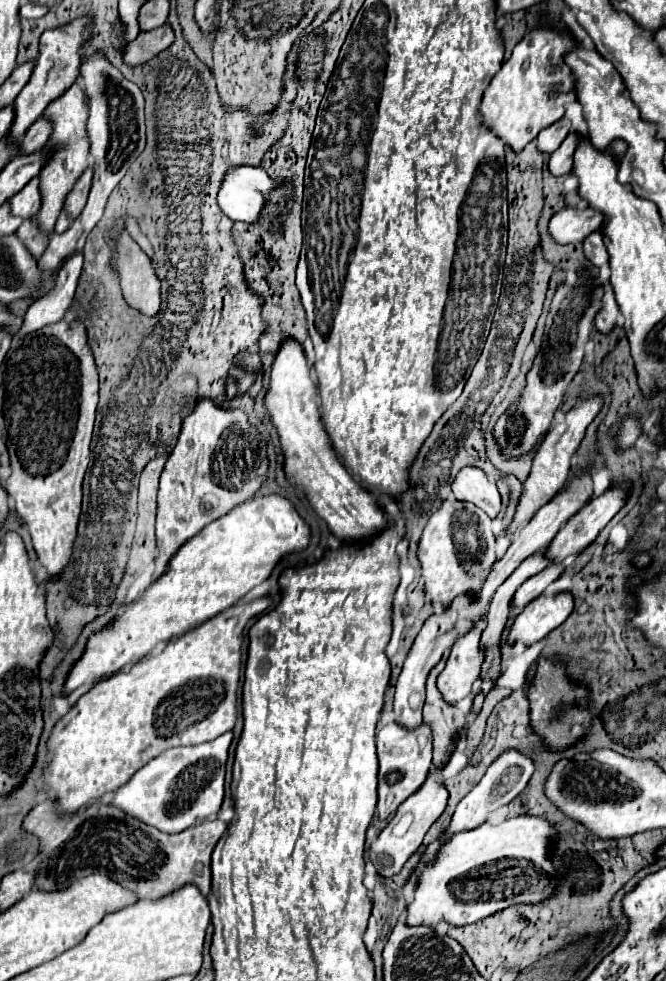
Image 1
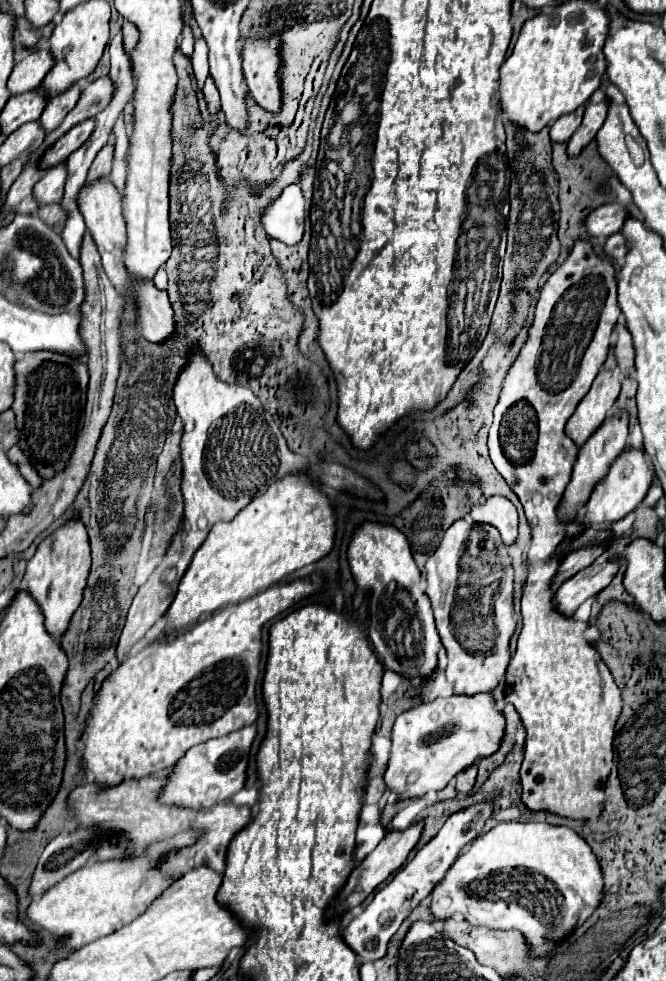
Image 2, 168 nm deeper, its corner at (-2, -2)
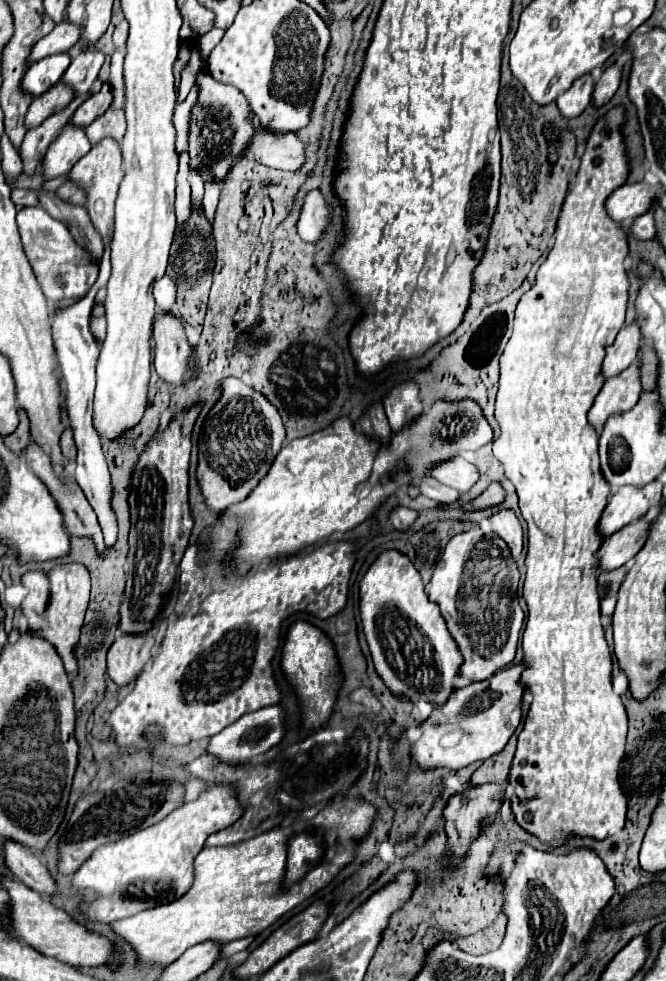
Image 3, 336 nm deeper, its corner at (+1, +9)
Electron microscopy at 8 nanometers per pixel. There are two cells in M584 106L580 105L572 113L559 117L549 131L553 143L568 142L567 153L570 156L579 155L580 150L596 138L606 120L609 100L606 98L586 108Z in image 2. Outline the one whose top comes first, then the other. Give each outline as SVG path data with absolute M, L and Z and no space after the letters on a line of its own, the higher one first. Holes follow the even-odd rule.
M607 98L602 99L599 103L592 103L585 108L582 124L568 141L567 153L570 156L579 155L580 150L596 138L599 129L604 125L608 108L609 100Z
M580 105L572 113L565 114L553 122L549 131L553 143L568 142L572 135L579 129L585 113L585 105Z

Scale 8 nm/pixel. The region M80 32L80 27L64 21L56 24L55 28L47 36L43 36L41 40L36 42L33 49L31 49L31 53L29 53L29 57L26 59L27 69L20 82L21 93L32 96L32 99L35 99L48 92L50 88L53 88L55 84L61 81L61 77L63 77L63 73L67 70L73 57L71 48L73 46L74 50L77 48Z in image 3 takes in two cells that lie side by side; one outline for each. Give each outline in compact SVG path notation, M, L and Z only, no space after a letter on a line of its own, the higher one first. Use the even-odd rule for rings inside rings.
M64 21L56 24L55 28L47 36L43 36L33 46L29 57L26 59L26 67L32 66L39 62L39 60L44 60L44 58L54 56L54 54L73 52L71 48L73 46L74 50L77 48L80 32L80 27L70 24L70 22Z
M62 52L28 66L20 82L21 93L35 99L48 92L50 88L61 81L72 57L73 54Z

